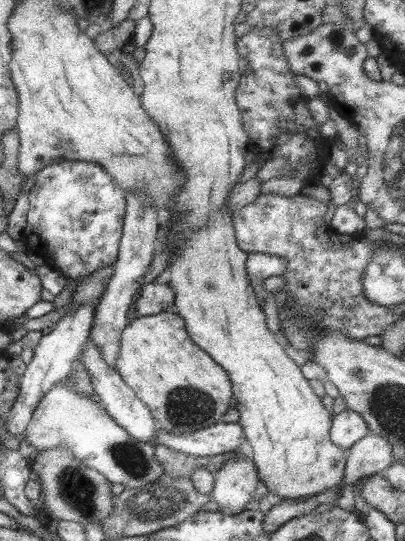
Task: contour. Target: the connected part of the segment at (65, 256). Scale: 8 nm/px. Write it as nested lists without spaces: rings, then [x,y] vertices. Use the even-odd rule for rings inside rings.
[[[64,161],[46,166],[35,175],[35,185],[30,190],[30,209],[27,225],[21,241],[27,252],[44,259],[55,269],[61,271],[69,281],[80,280],[96,270],[113,267],[117,263],[120,240],[124,229],[126,213],[126,192],[117,187],[113,177],[103,166],[91,162]]]

